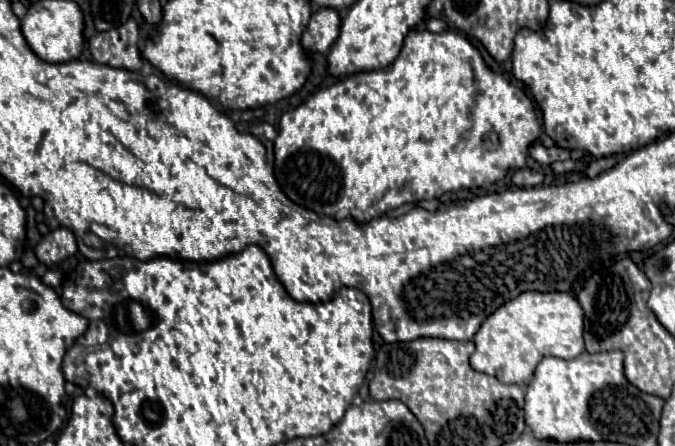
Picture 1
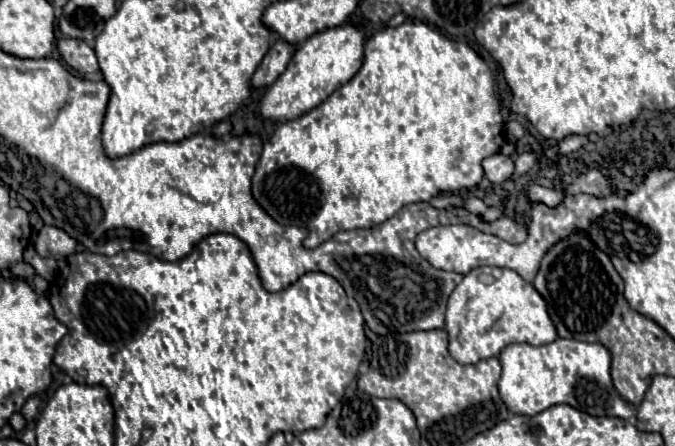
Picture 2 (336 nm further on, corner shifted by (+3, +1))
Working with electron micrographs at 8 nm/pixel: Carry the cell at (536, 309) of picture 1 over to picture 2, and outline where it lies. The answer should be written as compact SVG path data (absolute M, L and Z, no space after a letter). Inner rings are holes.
M476 267L462 277L448 297L444 329L448 333L450 355L462 365L498 357L504 345L520 341L546 345L558 337L540 293L516 271L500 267Z

